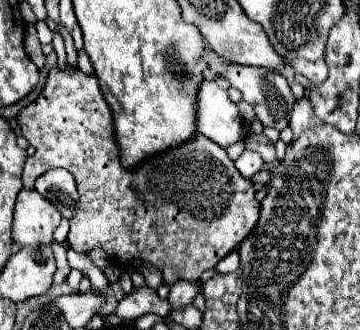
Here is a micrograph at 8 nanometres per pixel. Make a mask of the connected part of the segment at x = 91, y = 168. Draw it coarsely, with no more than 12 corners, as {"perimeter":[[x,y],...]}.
{"perimeter":[[53,68],[19,112],[25,190],[75,176],[75,252],[197,282],[259,220],[201,134],[119,162],[93,74]]}

